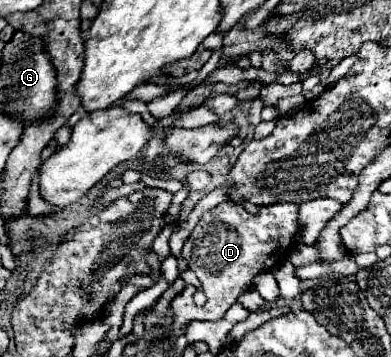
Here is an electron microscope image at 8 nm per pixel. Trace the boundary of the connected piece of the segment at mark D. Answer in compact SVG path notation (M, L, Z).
M226 201L216 209L204 213L182 249L182 257L202 281L202 289L208 297L208 303L200 309L196 319L218 321L220 317L224 317L224 313L236 303L236 299L250 289L252 279L260 271L272 269L276 265L276 247L278 263L284 261L296 231L298 205L292 203L260 207L258 215L250 215L242 205L232 205Z

